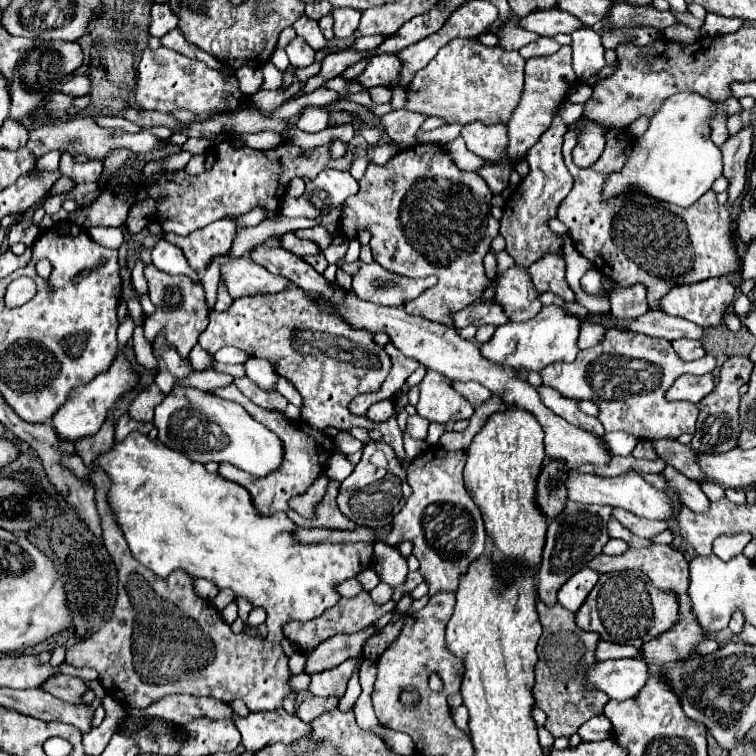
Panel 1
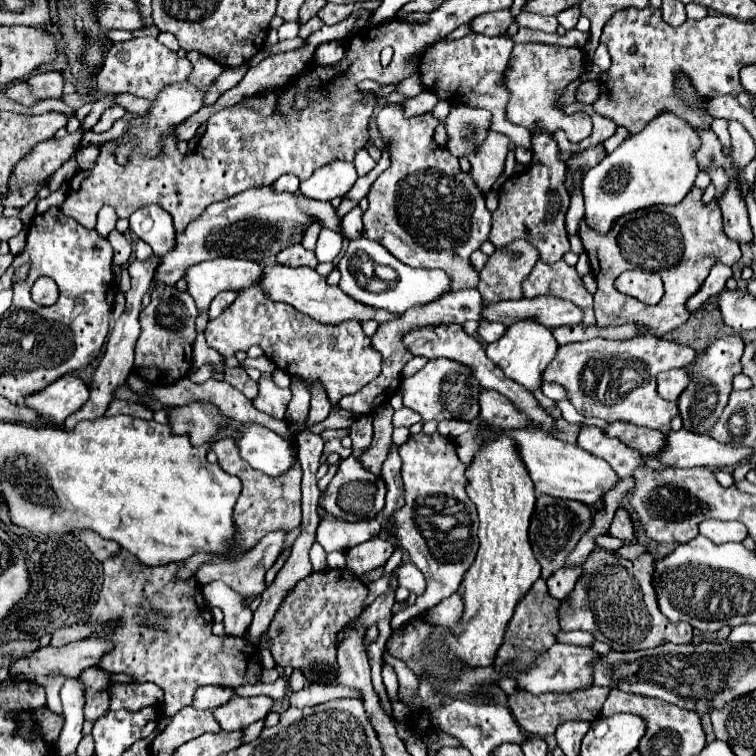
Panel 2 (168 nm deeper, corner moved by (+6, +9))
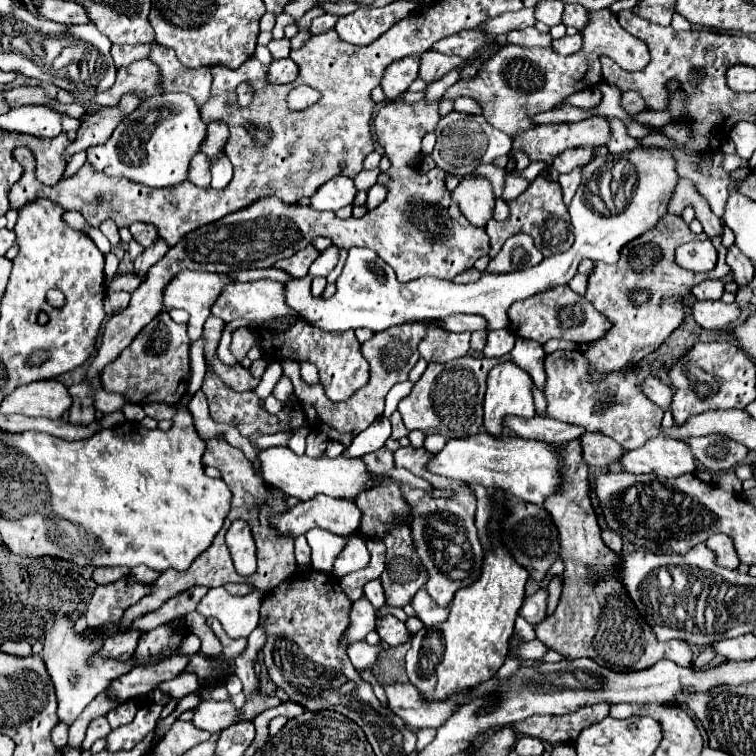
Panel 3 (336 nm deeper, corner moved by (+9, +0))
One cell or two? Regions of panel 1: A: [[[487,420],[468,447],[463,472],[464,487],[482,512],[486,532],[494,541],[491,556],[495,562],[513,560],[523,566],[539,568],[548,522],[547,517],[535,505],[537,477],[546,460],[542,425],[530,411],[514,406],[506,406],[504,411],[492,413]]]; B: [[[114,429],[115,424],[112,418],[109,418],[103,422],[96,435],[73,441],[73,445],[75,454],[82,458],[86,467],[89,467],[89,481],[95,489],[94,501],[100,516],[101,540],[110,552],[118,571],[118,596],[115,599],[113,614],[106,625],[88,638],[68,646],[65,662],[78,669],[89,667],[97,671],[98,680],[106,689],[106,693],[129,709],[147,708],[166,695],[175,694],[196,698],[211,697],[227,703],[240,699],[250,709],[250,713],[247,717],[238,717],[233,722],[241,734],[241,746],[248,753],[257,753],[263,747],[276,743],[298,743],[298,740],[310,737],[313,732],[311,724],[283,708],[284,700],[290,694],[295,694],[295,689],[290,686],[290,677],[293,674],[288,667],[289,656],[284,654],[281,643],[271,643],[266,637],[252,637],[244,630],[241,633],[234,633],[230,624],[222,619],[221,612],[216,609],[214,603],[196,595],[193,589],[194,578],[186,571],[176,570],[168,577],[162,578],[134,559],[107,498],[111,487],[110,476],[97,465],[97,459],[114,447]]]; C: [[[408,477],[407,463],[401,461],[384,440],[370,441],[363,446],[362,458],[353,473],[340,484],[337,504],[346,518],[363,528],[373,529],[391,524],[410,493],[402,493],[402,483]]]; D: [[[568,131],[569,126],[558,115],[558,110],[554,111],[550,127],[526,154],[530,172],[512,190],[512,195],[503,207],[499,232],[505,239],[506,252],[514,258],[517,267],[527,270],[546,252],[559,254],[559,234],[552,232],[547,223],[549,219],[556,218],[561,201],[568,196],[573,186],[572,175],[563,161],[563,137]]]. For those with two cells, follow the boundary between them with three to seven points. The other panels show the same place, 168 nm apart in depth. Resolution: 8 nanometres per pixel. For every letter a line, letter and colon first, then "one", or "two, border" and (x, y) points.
A: one
B: two, border (282, 708), (266, 710), (250, 712)
C: one
D: one

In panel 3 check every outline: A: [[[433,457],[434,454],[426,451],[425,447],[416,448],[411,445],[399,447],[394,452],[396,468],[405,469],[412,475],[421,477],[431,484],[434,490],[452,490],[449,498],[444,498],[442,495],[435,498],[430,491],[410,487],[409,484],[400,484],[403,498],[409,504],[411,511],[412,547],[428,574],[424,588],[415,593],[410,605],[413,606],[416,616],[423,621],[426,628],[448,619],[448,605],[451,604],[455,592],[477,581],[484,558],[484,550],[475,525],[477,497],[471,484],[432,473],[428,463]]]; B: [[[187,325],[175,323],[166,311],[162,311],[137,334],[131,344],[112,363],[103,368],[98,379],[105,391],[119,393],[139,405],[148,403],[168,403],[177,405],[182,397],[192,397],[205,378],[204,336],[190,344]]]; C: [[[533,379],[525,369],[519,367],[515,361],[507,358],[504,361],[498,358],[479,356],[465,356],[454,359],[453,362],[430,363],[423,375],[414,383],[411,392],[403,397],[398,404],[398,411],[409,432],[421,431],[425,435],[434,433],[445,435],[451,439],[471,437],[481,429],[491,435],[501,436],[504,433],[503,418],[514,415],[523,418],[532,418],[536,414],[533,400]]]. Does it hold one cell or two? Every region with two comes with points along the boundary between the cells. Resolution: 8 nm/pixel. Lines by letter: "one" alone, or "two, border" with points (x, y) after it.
A: two, border (424, 588), (436, 604), (447, 608)
B: two, border (190, 344), (188, 348), (189, 374), (186, 395)
C: two, border (500, 360), (488, 371), (485, 381), (482, 403), (483, 428)

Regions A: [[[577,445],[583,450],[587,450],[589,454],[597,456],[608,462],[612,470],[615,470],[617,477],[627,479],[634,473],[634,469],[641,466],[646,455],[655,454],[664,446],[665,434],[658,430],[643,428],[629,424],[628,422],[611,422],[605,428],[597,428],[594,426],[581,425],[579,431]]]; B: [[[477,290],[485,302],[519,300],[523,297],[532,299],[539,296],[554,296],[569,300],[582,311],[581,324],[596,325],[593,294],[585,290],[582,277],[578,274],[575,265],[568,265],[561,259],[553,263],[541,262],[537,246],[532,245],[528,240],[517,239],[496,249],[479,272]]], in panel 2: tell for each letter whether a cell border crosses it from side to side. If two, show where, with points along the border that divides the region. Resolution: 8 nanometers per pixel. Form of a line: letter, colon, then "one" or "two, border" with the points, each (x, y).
A: two, border (600, 429), (607, 435), (616, 437), (635, 449), (642, 457)
B: two, border (539, 261), (531, 268), (522, 281), (521, 294), (523, 296)

